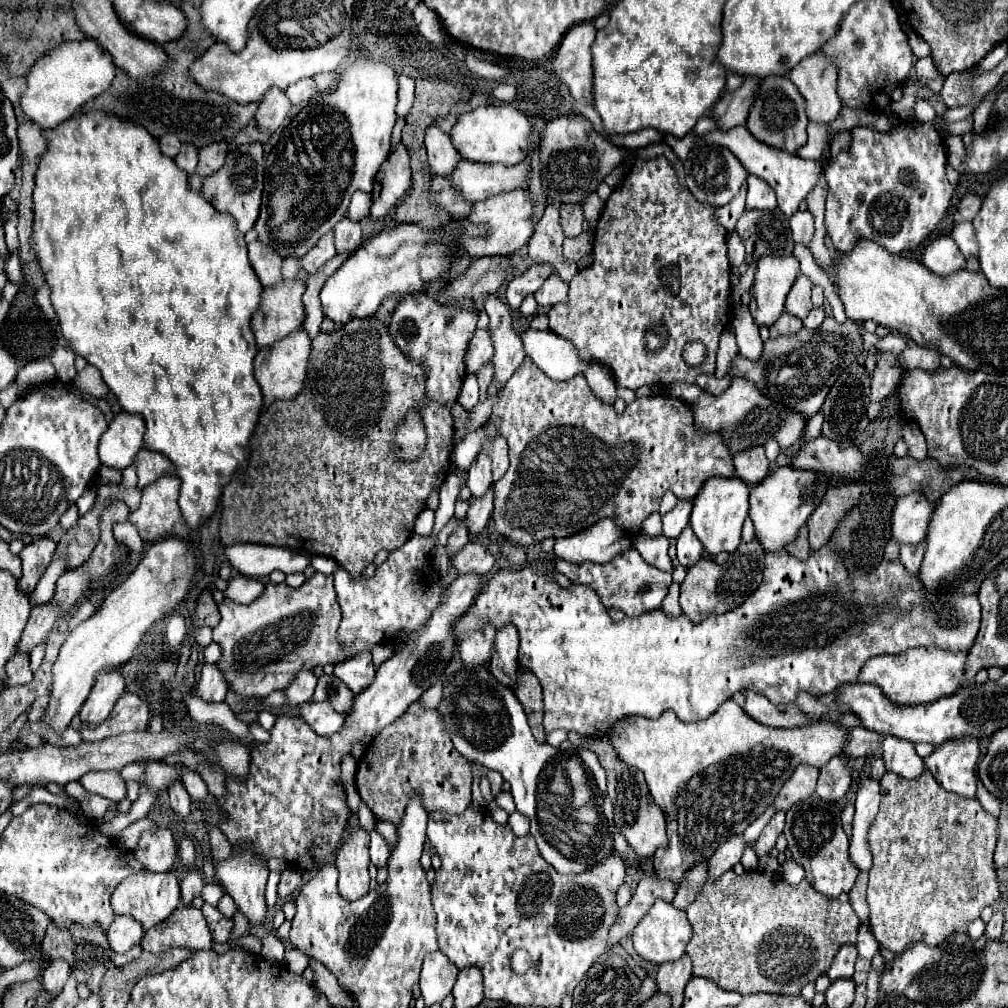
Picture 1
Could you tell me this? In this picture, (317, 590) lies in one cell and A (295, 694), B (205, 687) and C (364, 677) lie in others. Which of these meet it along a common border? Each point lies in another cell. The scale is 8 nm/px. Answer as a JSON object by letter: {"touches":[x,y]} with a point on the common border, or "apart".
{"A":{"touches":[296,674]},"B":{"touches":[223,675]},"C":{"touches":[345,660]}}

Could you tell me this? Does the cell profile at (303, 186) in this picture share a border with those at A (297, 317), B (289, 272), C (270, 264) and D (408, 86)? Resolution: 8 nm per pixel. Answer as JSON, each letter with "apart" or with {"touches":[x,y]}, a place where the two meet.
{"A":"apart","B":{"touches":[292,256]},"C":{"touches":[271,246]},"D":{"touches":[397,97]}}

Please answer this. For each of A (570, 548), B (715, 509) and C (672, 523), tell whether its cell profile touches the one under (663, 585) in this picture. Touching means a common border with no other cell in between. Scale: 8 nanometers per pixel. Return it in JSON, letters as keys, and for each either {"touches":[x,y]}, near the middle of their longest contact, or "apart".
{"A":{"touches":[593,561]},"B":"apart","C":"apart"}

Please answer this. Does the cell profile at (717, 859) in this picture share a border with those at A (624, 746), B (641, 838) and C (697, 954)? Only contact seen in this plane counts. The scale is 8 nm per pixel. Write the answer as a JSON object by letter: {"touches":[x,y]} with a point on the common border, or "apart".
{"A":{"touches":[724,842]},"B":"apart","C":{"touches":[719,875]}}

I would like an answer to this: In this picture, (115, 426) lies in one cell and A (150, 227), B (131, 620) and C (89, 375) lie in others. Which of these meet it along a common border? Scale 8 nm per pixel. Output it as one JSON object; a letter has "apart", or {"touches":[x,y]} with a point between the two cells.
{"A":{"touches":[144,423]},"B":"apart","C":"apart"}

